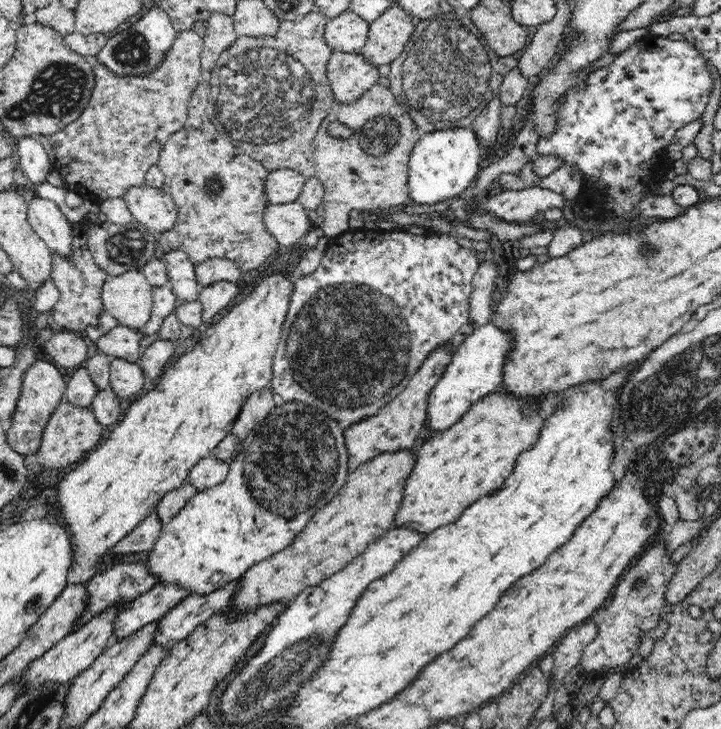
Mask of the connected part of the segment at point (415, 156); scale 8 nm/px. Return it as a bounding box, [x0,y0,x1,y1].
[407,129,481,205]

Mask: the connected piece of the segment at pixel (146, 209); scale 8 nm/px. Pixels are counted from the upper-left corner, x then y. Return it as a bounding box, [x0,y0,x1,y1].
[123,184,177,234]

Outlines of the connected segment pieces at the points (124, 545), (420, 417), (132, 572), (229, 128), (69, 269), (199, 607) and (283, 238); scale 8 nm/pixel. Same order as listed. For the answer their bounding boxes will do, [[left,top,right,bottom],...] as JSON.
[[114,513,163,554],[344,341,452,472],[70,561,156,632],[207,10,337,179],[46,220,110,334],[150,581,238,652],[263,200,314,246]]

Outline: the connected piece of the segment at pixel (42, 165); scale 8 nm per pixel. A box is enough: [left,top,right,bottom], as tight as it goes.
[14,137,53,185]

